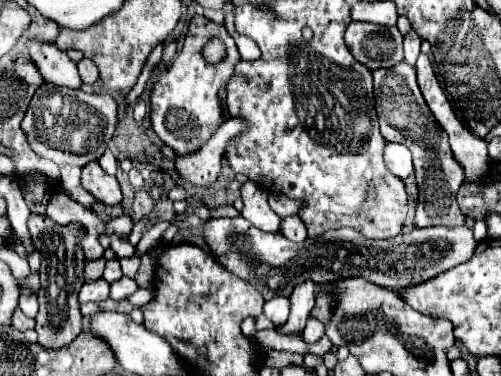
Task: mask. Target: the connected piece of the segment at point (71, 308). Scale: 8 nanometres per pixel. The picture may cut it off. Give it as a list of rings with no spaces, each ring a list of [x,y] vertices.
[[[31,213],[27,219],[27,227],[31,233],[33,243],[39,247],[43,259],[41,259],[41,291],[39,291],[39,313],[37,313],[37,335],[39,345],[47,349],[59,349],[63,345],[69,345],[79,333],[81,333],[81,313],[79,313],[79,301],[77,293],[83,285],[83,249],[81,239],[85,233],[81,231],[79,223],[61,227],[47,215],[35,215]]]

